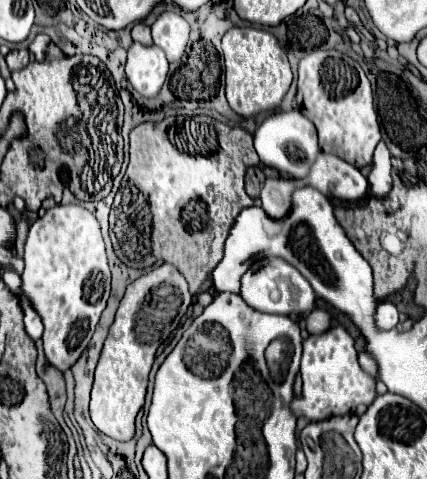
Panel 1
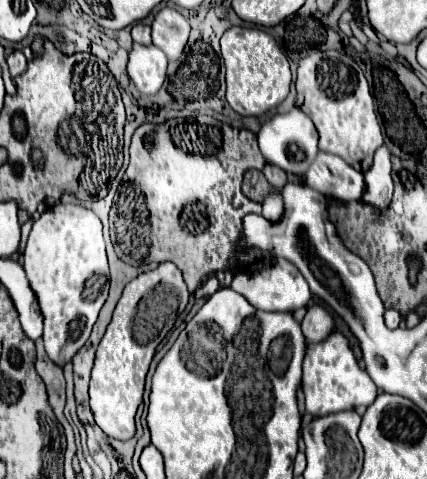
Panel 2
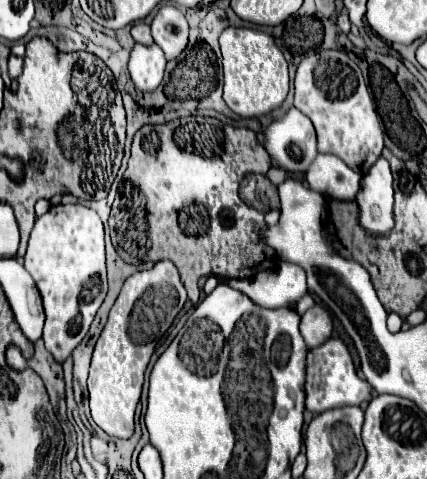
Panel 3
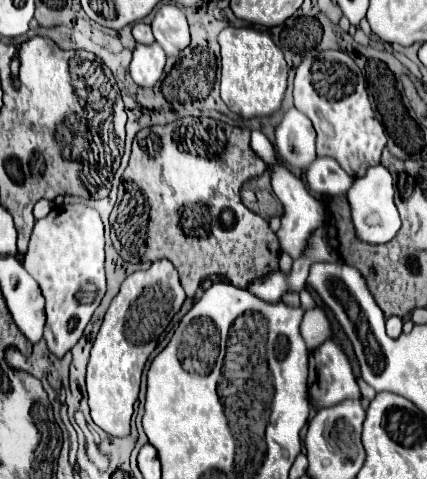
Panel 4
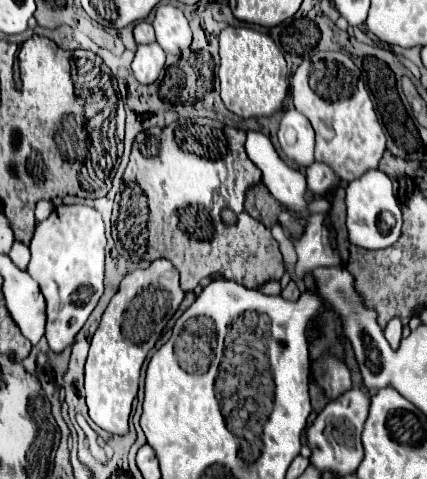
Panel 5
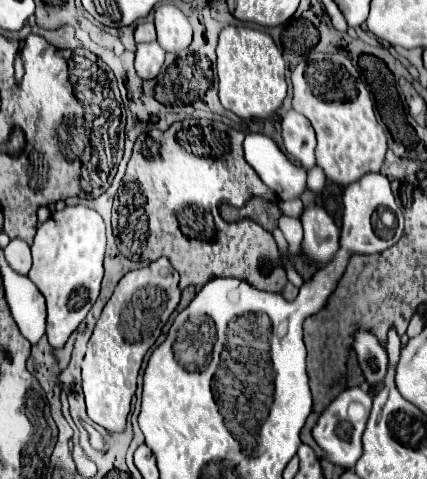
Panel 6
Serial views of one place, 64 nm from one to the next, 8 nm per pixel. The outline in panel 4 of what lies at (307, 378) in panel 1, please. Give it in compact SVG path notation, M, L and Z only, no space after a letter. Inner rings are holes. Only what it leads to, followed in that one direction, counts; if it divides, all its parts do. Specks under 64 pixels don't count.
M326 340L310 354L308 390L316 408L332 406L346 398L360 398L350 362L334 340Z

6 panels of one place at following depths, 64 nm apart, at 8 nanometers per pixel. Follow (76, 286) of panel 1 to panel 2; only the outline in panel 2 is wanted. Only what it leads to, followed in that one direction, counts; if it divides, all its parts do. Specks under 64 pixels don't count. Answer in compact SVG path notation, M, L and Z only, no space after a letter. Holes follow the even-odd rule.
M56 204L54 208L46 210L34 222L32 232L28 236L24 252L24 270L44 314L44 348L54 364L64 366L88 340L98 312L108 296L108 262L100 218L92 210L76 204Z

